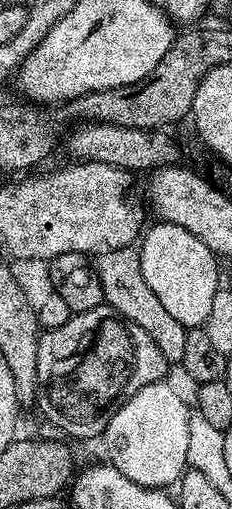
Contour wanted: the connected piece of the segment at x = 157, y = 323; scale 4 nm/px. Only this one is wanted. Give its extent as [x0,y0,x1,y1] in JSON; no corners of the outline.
[96,246,188,364]

